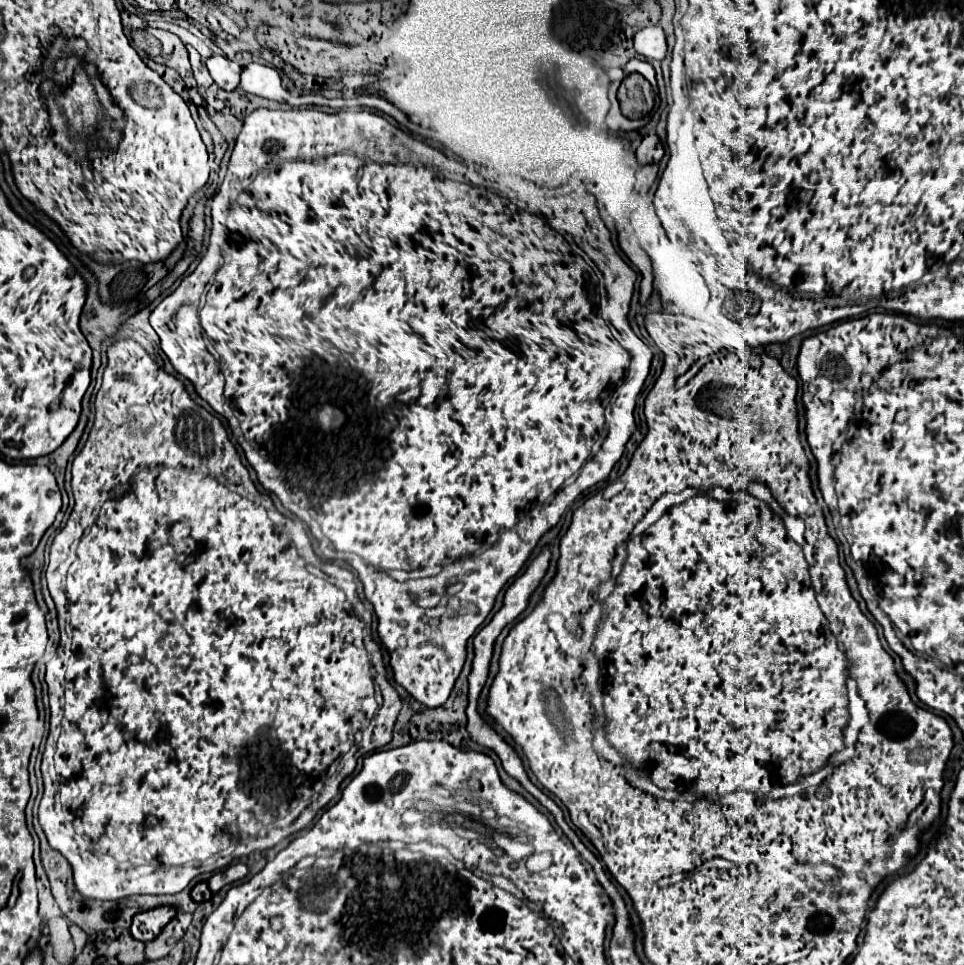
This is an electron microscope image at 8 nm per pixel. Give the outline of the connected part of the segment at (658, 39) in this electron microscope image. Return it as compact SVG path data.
M660 25L644 27L634 35L634 49L646 59L662 61L666 57L666 37Z

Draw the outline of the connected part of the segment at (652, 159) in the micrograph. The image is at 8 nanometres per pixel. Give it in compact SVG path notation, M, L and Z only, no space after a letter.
M650 133L644 137L644 141L640 143L640 147L636 149L636 159L640 165L650 165L650 163L658 163L664 157L664 147L658 141L656 133Z

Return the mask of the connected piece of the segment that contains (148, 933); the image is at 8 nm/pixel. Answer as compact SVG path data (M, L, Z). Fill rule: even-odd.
M158 907L152 911L142 911L134 915L132 925L130 925L130 935L144 943L152 941L174 915L176 915L176 909L172 907Z

